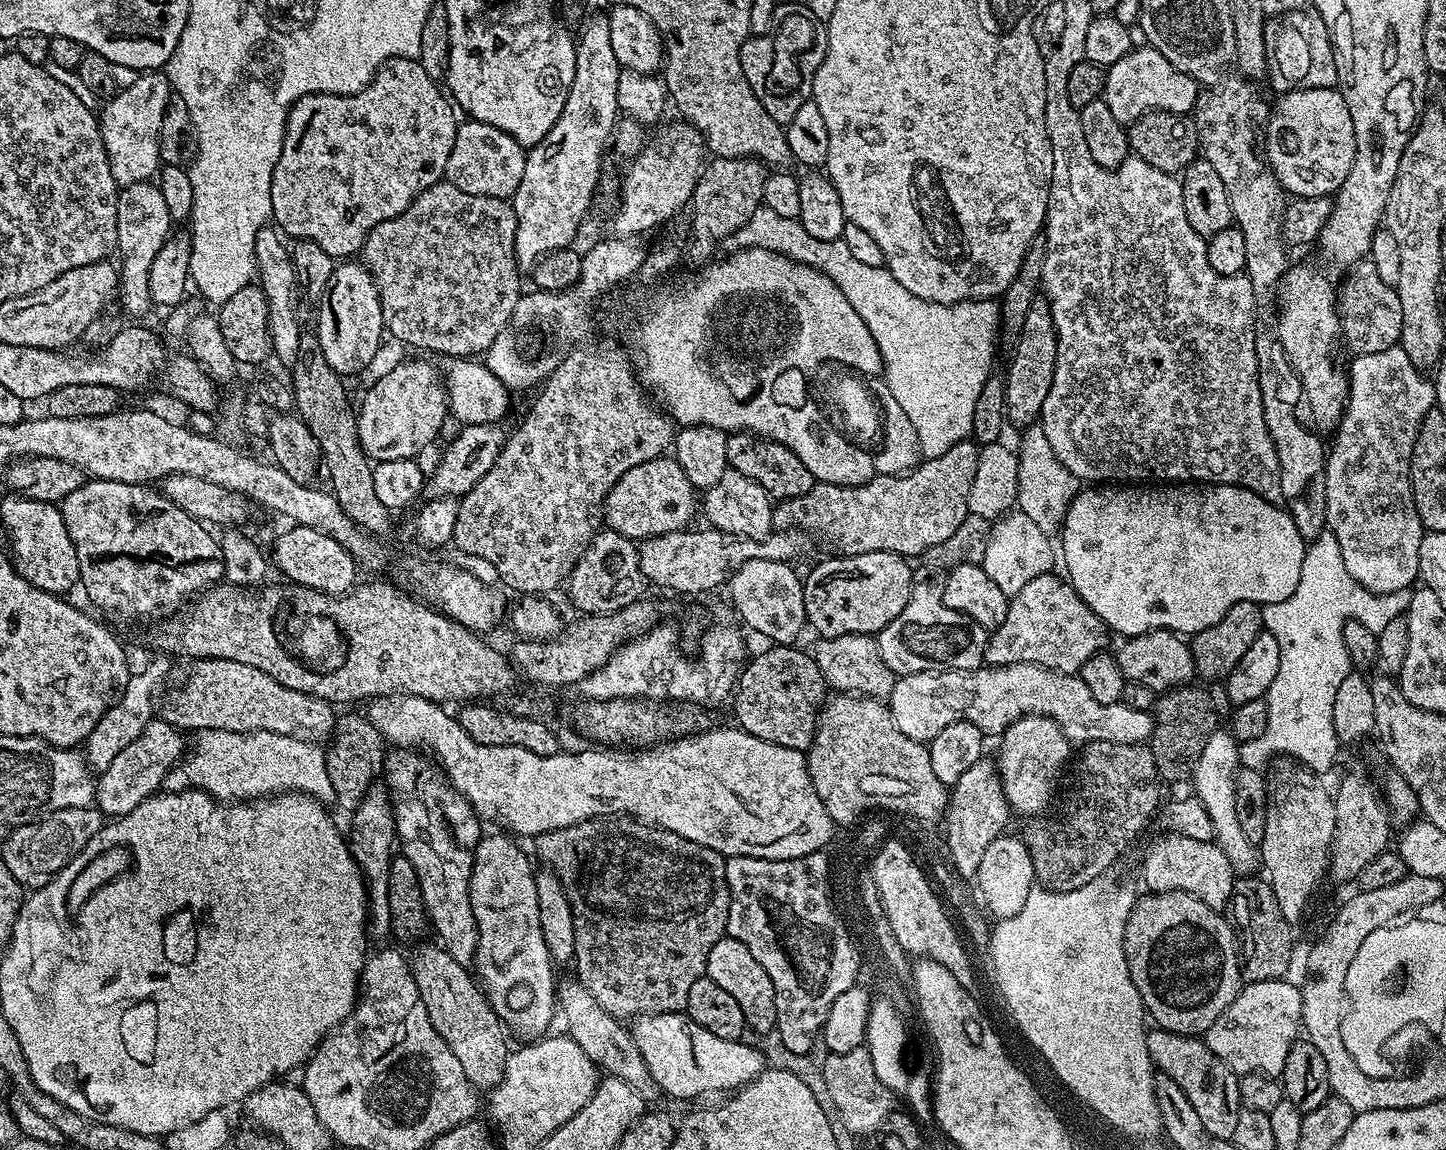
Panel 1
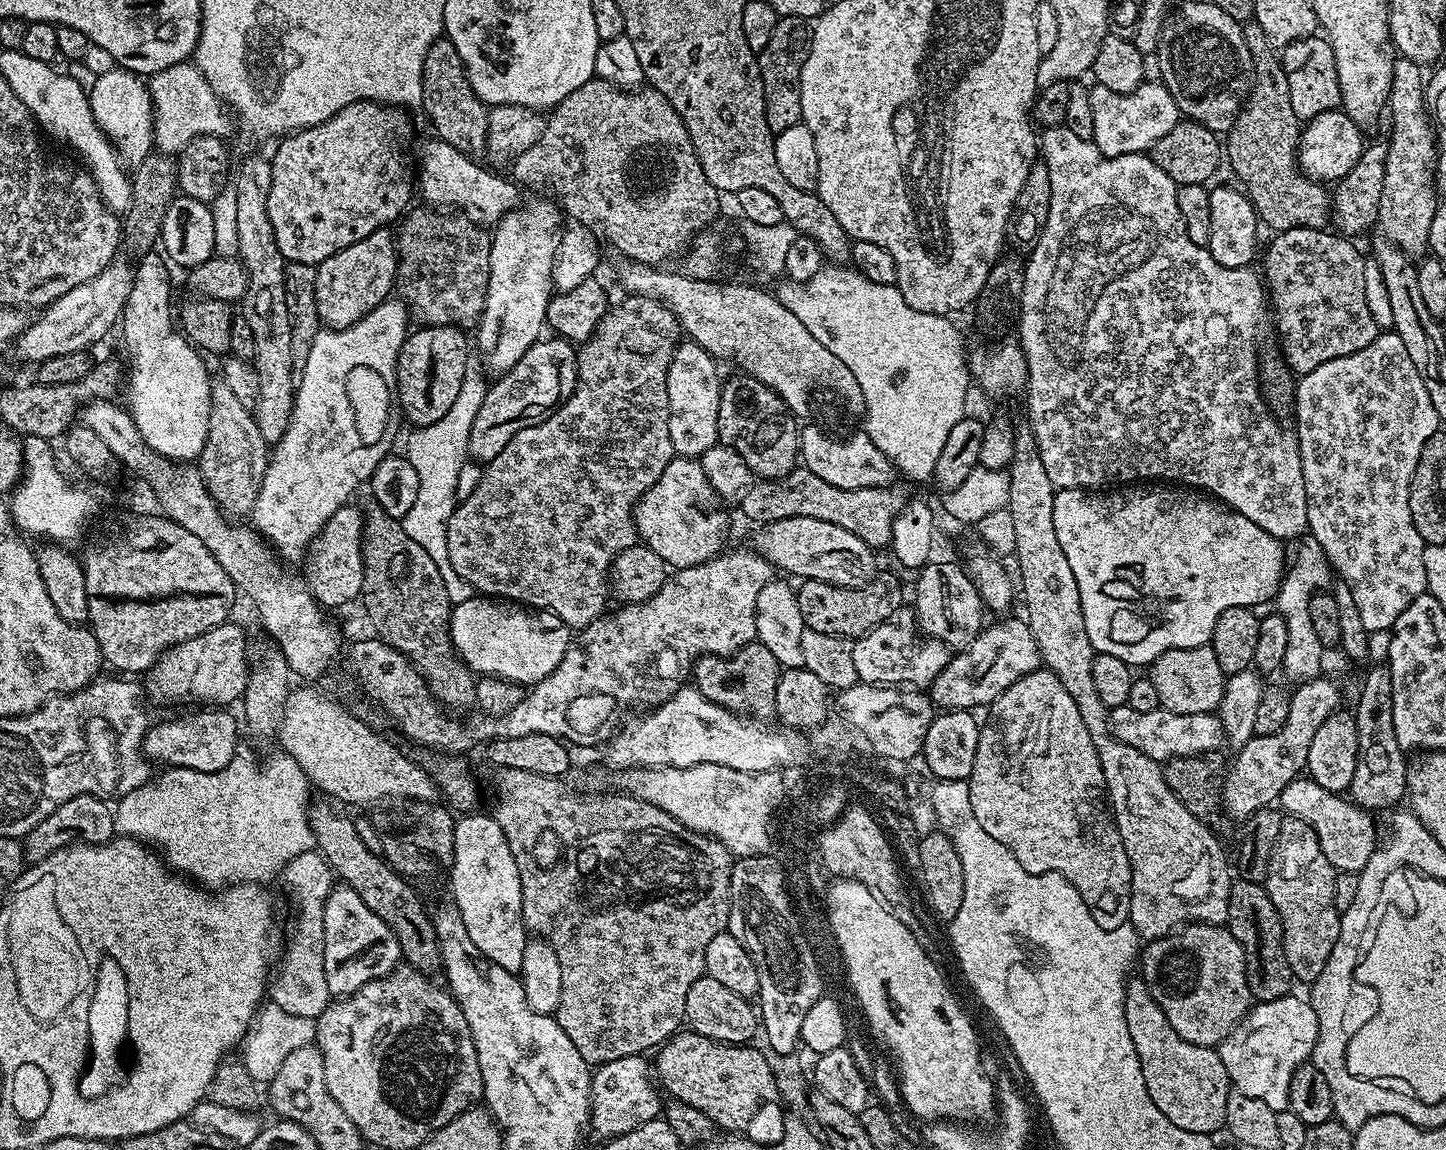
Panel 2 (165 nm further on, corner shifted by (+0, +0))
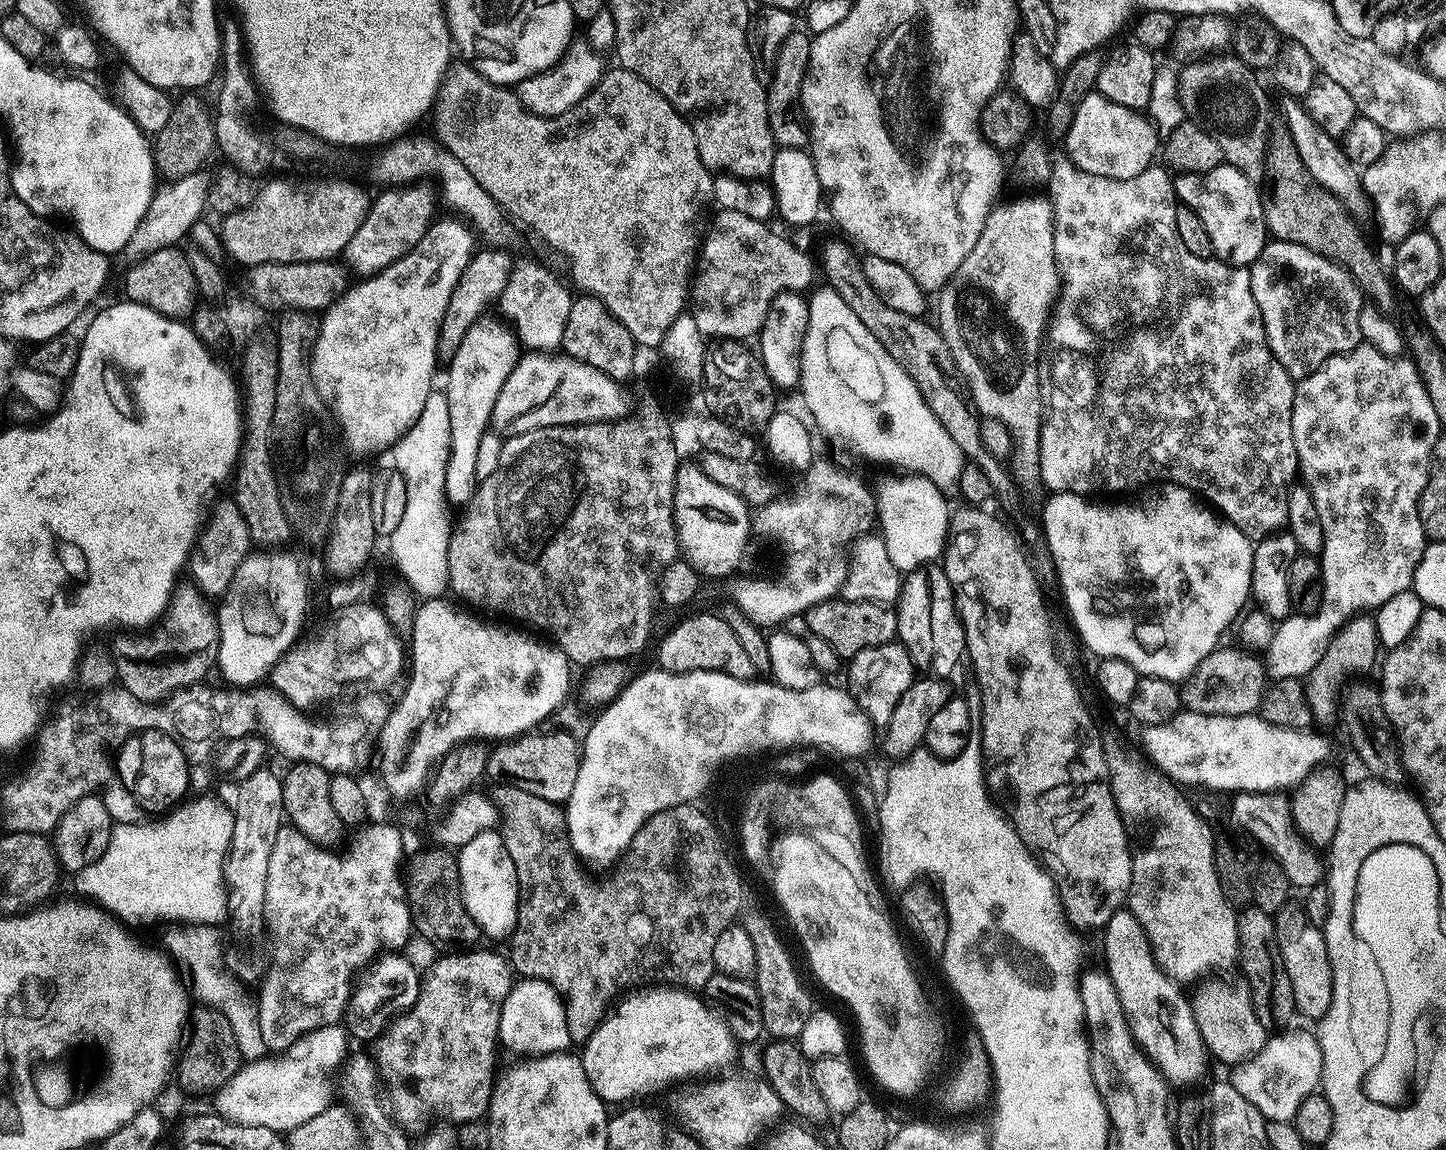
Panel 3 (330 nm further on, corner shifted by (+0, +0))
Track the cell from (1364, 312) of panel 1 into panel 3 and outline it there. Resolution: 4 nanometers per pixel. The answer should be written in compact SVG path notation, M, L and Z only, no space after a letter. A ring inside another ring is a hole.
M1272 238L1248 273L1270 350L1293 381L1314 374L1331 356L1354 350L1362 343L1358 314L1366 300L1340 264L1314 250L1306 250L1306 246Z

